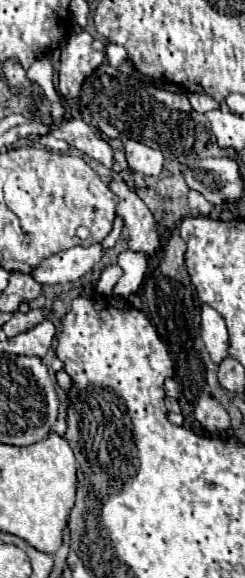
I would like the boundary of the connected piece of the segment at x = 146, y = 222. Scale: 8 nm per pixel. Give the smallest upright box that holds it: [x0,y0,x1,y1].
[109,181,159,257]

